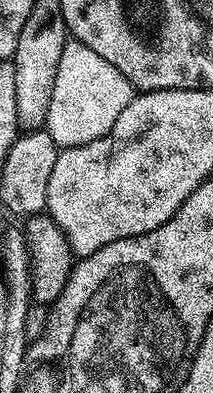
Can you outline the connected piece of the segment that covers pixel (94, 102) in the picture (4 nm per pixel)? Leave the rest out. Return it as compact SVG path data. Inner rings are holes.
M68 42L61 54L57 67L57 78L53 82L53 98L49 98L49 114L45 131L60 149L85 146L97 142L117 122L117 117L125 106L136 96L136 89L117 70L109 66L101 54L93 54L89 46L78 42Z

